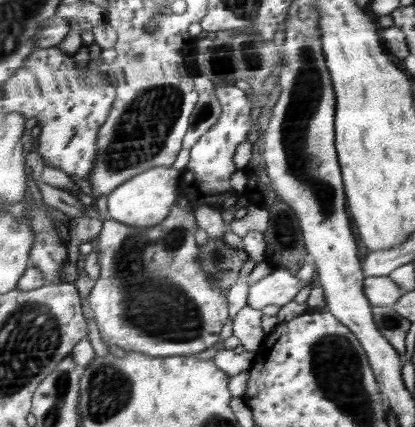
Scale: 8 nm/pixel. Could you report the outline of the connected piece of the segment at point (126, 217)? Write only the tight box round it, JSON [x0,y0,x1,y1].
[108,166,179,228]

